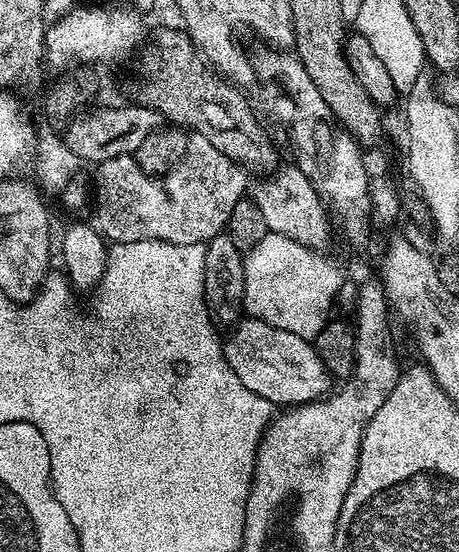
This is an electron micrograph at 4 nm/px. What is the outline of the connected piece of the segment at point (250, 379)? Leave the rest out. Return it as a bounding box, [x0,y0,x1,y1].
[223,316,335,407]

